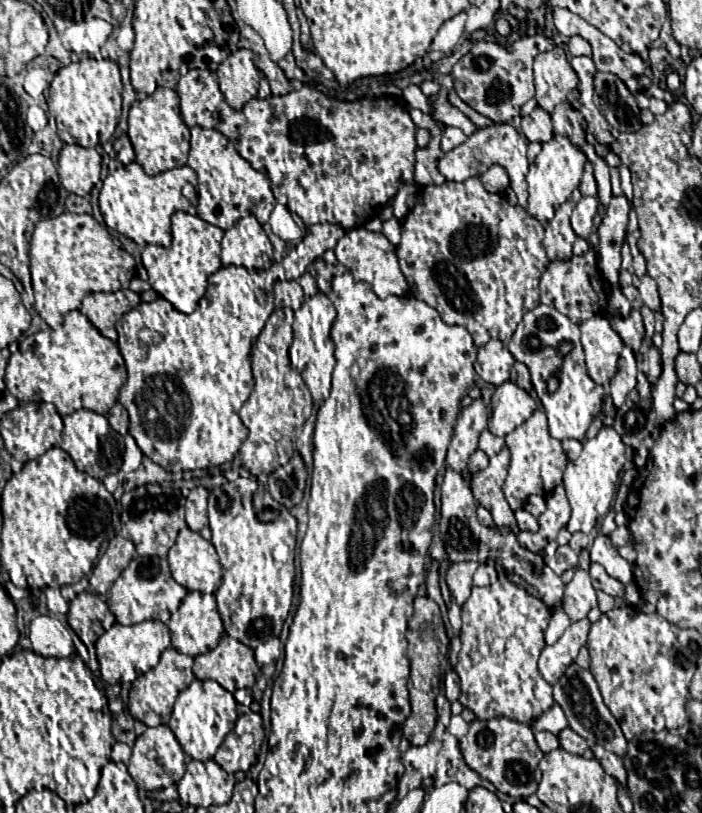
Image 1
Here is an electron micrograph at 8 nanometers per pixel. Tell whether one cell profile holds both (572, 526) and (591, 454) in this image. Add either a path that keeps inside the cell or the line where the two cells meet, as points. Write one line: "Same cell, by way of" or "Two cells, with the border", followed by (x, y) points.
Same cell, by way of (585, 490)

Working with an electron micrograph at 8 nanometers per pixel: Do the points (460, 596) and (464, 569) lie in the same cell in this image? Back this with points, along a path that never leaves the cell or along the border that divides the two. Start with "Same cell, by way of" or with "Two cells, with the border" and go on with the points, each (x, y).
Same cell, by way of (464, 583)

